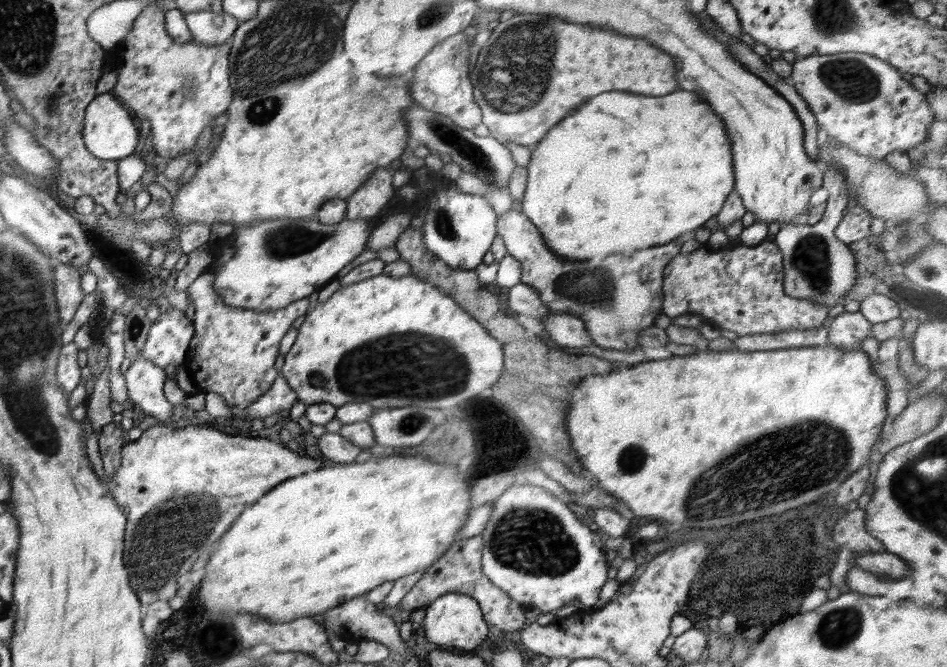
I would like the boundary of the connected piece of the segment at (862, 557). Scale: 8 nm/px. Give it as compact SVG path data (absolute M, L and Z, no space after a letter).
M887 551L883 553L854 553L853 560L858 568L873 572L876 576L887 574L897 579L903 579L910 574L905 560Z

